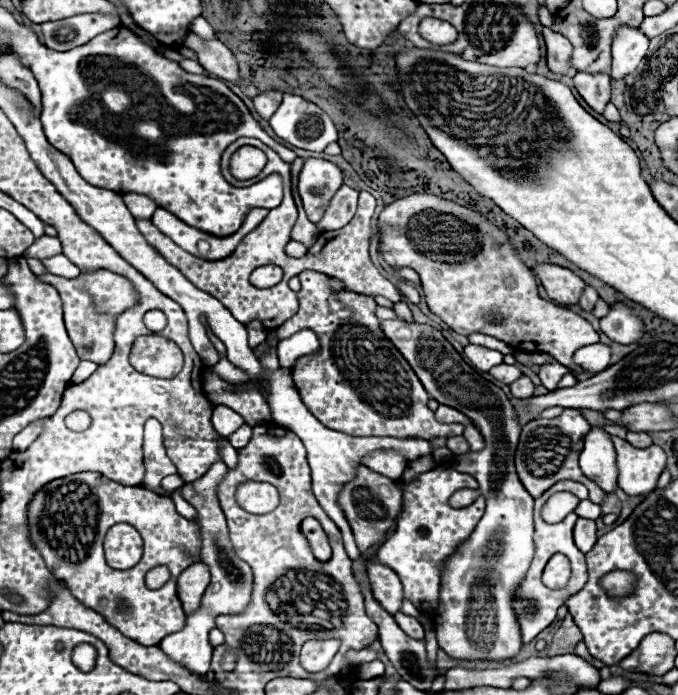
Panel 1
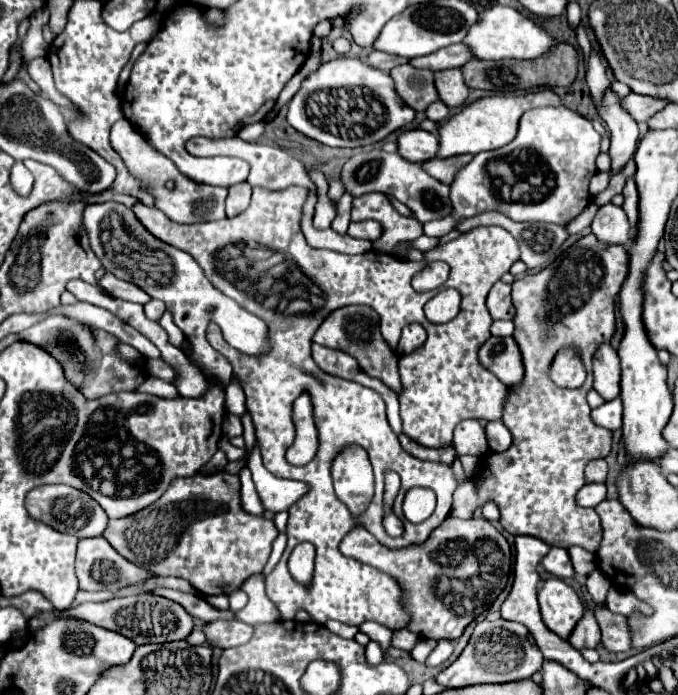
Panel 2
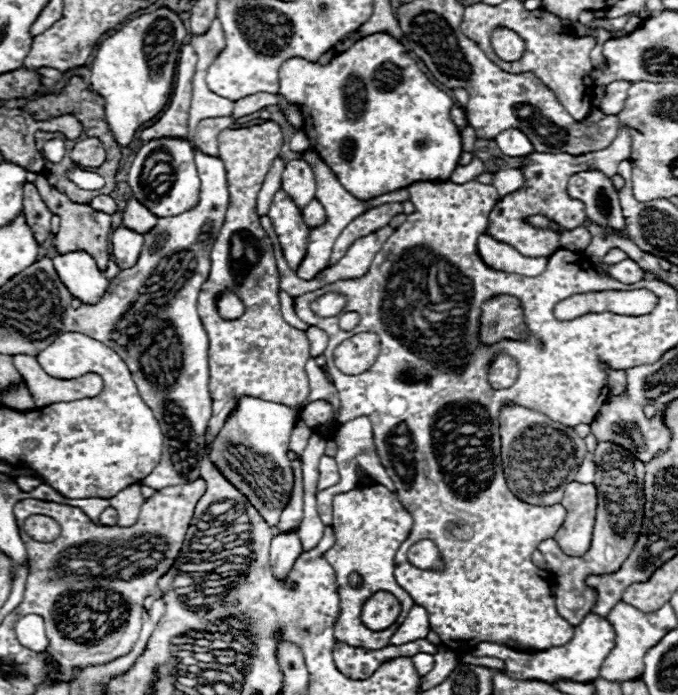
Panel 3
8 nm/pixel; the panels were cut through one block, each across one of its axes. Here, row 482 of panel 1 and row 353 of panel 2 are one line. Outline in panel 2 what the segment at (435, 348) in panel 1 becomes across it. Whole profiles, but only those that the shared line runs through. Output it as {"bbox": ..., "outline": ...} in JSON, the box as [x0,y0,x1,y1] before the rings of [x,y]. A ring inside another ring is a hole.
{"bbox":[478,336,524,386],"outline":[[[490,336],[478,352],[480,362],[506,386],[520,386],[524,380],[522,354],[514,338]]]}

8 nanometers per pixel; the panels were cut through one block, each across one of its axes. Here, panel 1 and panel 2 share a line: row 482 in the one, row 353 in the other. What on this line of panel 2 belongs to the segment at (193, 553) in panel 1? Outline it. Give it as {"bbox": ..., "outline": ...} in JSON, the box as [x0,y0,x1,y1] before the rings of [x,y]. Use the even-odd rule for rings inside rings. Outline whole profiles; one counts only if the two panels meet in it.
{"bbox":[18,314,146,398],"outline":[[[50,314],[44,320],[20,332],[18,338],[34,346],[40,346],[48,354],[52,354],[62,364],[62,370],[64,370],[64,376],[68,376],[68,382],[72,382],[78,390],[84,390],[84,388],[90,390],[90,392],[82,392],[86,398],[100,398],[112,392],[136,390],[140,382],[144,382],[146,378],[144,366],[130,364],[118,356],[116,346],[120,342],[114,334],[104,332],[100,328],[90,328],[84,322],[68,316]]]}

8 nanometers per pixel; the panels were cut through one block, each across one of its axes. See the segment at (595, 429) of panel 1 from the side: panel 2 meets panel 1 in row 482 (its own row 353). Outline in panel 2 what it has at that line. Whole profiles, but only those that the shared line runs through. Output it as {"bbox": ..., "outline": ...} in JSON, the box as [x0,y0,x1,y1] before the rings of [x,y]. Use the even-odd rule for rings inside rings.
{"bbox":[594,344,620,400],"outline":[[[602,344],[594,356],[594,390],[604,400],[620,396],[620,358],[610,344]]]}

